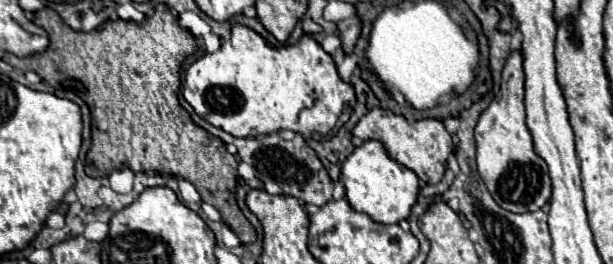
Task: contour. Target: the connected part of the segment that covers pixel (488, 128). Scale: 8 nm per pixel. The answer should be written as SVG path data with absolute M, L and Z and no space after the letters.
M513 52L503 68L501 90L481 114L475 126L477 140L477 170L493 200L515 214L535 212L551 198L551 184L545 160L533 150L533 140L525 124L523 104L523 58L521 52Z

